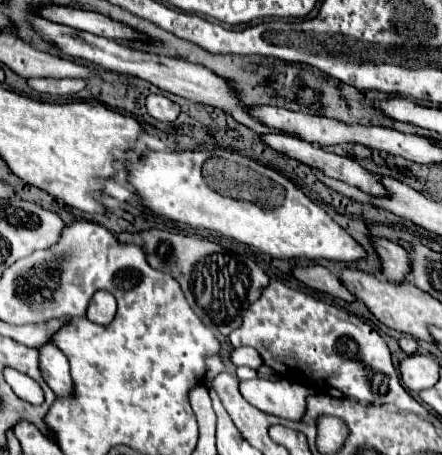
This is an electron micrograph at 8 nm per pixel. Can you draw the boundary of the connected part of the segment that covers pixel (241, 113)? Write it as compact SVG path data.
M34 17L30 19L36 29L40 31L40 35L48 41L52 41L54 45L60 47L60 51L72 59L80 59L80 61L88 61L88 63L94 63L102 69L110 69L114 73L122 73L122 75L132 75L132 77L140 77L168 93L174 93L174 95L180 95L180 97L186 97L190 101L196 101L196 103L202 103L202 105L210 105L210 107L216 107L224 113L228 113L230 117L234 117L238 123L246 125L248 129L252 129L254 133L258 135L268 135L268 133L282 133L274 127L268 127L268 125L262 125L262 121L254 119L248 111L250 107L242 103L240 99L240 91L236 87L232 87L228 81L222 81L222 77L218 77L214 71L206 69L204 65L198 65L198 63L190 63L190 61L184 61L184 59L178 59L178 57L164 57L164 55L154 55L154 53L146 53L146 51L138 51L138 49L132 49L128 45L120 45L112 39L106 39L106 37L98 37L98 35L92 35L92 33L86 33L86 31L78 31L78 29L72 29L72 27L66 27L66 25L58 25L58 23L52 23L48 19L42 19L42 17Z

